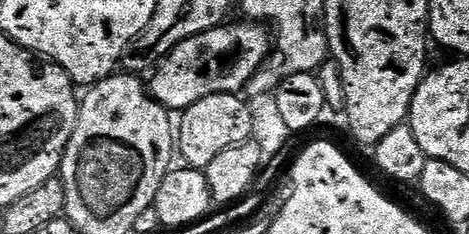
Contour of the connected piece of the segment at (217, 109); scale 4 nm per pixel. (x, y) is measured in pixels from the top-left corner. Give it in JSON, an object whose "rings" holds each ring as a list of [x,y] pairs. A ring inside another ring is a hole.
{"rings":[[[233,92],[212,94],[208,98],[200,98],[200,102],[196,102],[181,113],[180,123],[176,128],[176,152],[180,160],[182,156],[181,163],[185,167],[205,170],[219,154],[224,154],[224,150],[232,150],[236,146],[247,143],[253,137],[254,108],[246,105],[242,98],[241,95]]]}

